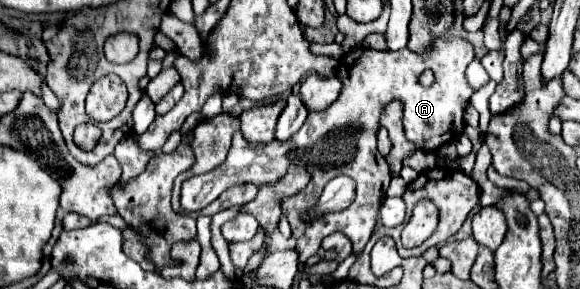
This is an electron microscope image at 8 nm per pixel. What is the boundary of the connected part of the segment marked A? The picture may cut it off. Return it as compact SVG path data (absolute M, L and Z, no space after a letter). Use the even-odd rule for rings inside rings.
M456 36L436 38L432 42L432 52L428 54L414 54L408 48L402 48L398 52L354 48L346 52L340 58L336 70L336 76L342 82L342 92L338 100L330 108L326 108L326 112L310 112L304 126L286 144L278 144L274 140L270 144L246 144L242 134L236 132L230 154L220 168L202 176L192 176L182 184L182 208L186 212L200 210L214 202L224 190L240 184L272 186L288 172L290 166L302 166L310 172L308 186L296 196L282 198L282 216L286 216L292 226L302 264L306 264L308 258L316 256L322 240L332 232L342 232L344 236L348 236L354 256L359 257L376 228L378 208L390 184L390 176L386 176L386 160L382 154L378 154L376 148L382 108L392 100L400 100L404 104L402 122L406 138L422 150L428 142L430 150L454 142L456 134L464 132L462 116L472 96L472 88L466 80L466 68L472 60L472 44ZM426 68L434 72L434 84L430 88L418 84L418 74ZM338 174L348 174L354 178L354 182L358 182L354 202L344 212L326 214L320 220L302 224L302 220L298 220L298 212L306 212L310 208L310 196L320 196L326 180L332 180Z

